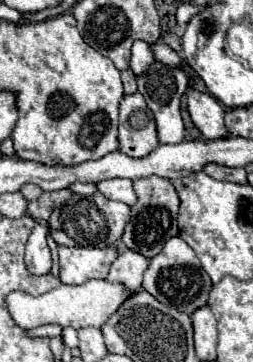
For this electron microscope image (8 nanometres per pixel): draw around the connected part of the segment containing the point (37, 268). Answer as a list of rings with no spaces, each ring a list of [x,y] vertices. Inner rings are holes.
[[[39,225],[33,229],[29,241],[27,241],[27,249],[25,249],[25,267],[29,269],[29,273],[33,275],[45,275],[51,271],[51,253],[47,247],[47,237],[49,229],[47,225]]]

